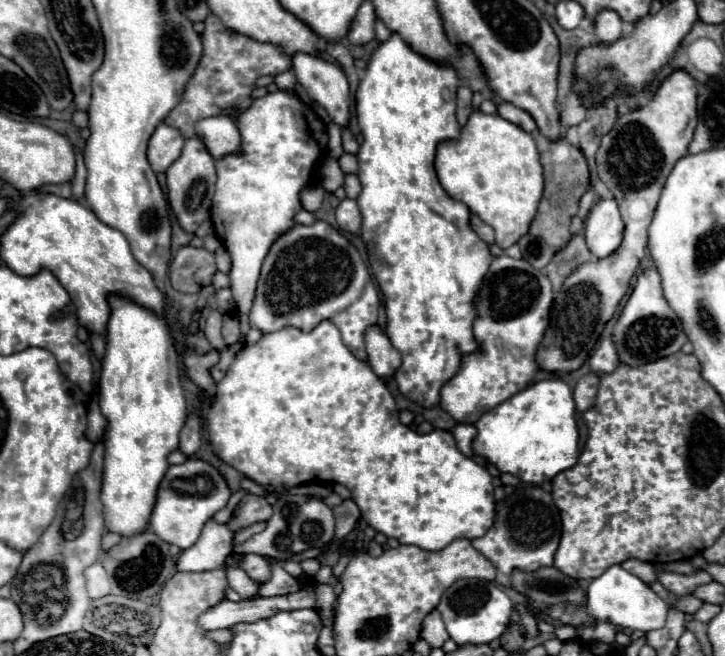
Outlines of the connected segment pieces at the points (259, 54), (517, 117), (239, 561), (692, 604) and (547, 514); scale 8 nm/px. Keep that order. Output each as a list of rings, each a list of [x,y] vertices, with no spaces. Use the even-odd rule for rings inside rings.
[[[213,14],[205,18],[205,30],[201,34],[201,42],[203,42],[203,56],[197,70],[193,72],[193,78],[189,78],[189,86],[185,88],[183,100],[163,120],[165,124],[181,130],[185,138],[195,136],[193,128],[195,122],[201,118],[221,116],[221,114],[237,118],[251,106],[253,102],[251,92],[259,76],[265,74],[277,76],[291,68],[291,58],[289,54],[285,54],[281,46],[257,42],[249,36],[233,32],[227,26],[223,26],[223,22]]]
[[[495,102],[495,106],[497,106],[497,114],[499,114],[501,118],[505,118],[505,120],[517,124],[517,126],[523,128],[525,132],[533,132],[533,130],[537,130],[535,120],[533,120],[525,110],[513,106],[511,102]]]
[[[229,554],[225,564],[239,566],[241,570],[245,570],[249,574],[249,578],[253,578],[259,584],[263,584],[271,578],[271,568],[269,568],[267,560],[263,556],[257,556],[257,554],[243,554],[241,558],[235,558],[233,554]]]
[[[651,582],[649,584],[651,586],[651,590],[655,592],[655,594],[659,594],[671,608],[677,608],[677,610],[681,610],[681,612],[685,612],[685,614],[695,614],[701,606],[703,606],[703,602],[699,600],[699,598],[695,598],[695,596],[681,596],[681,598],[677,598],[677,596],[673,596],[673,594],[669,594],[669,590],[665,590],[663,586],[661,586],[661,582]]]
[[[539,486],[525,488],[525,500],[517,496],[507,496],[495,506],[495,522],[485,536],[473,540],[473,548],[479,550],[497,570],[495,582],[509,588],[513,570],[539,570],[541,566],[551,566],[553,556],[561,538],[561,518],[553,504],[551,494],[543,492]]]

